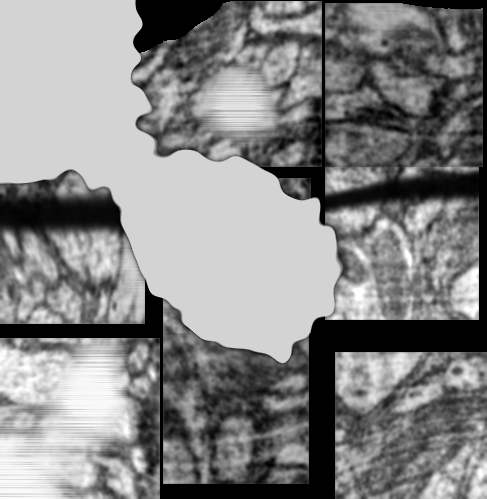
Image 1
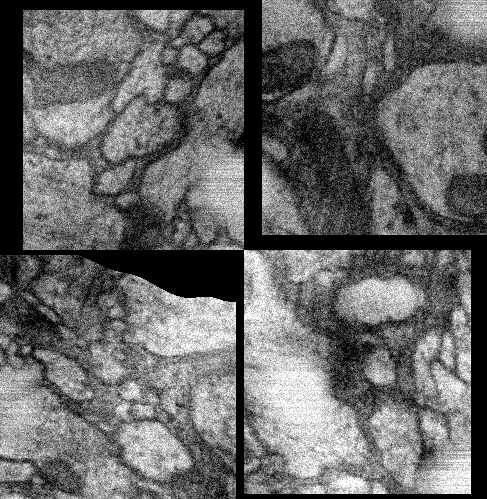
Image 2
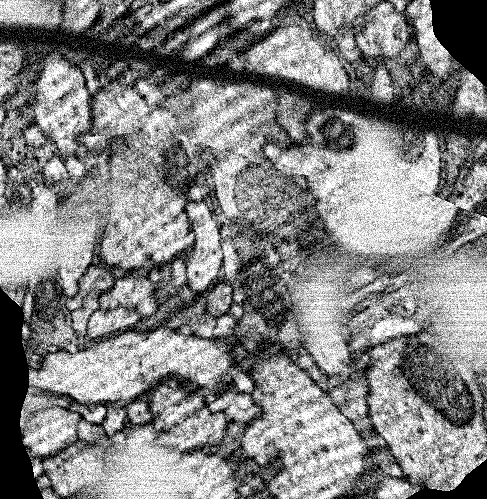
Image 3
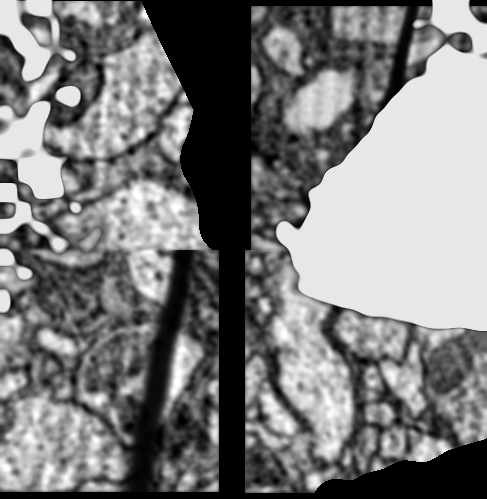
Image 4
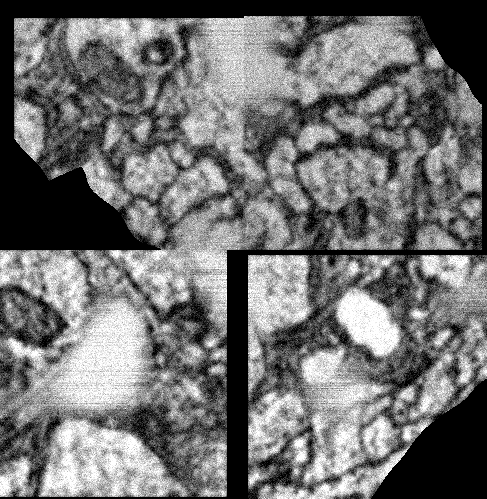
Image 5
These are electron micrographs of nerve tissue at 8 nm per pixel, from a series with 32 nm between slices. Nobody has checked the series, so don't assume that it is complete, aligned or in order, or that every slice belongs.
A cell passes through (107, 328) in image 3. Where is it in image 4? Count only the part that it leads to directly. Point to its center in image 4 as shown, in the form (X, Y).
(280, 417)

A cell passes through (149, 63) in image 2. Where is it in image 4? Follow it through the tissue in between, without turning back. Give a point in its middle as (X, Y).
(405, 382)

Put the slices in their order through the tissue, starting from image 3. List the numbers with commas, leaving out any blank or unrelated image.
3, 1, 2, 5, 4

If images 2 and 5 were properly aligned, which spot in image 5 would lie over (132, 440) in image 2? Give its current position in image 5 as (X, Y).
(429, 244)

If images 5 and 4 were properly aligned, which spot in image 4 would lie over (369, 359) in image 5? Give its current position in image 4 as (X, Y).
(279, 100)

